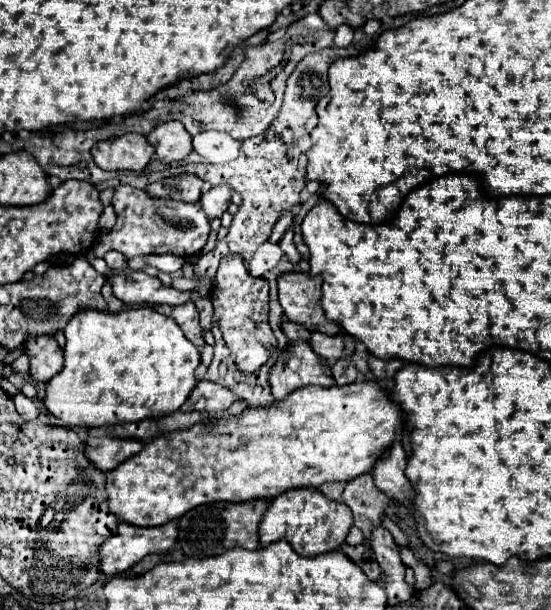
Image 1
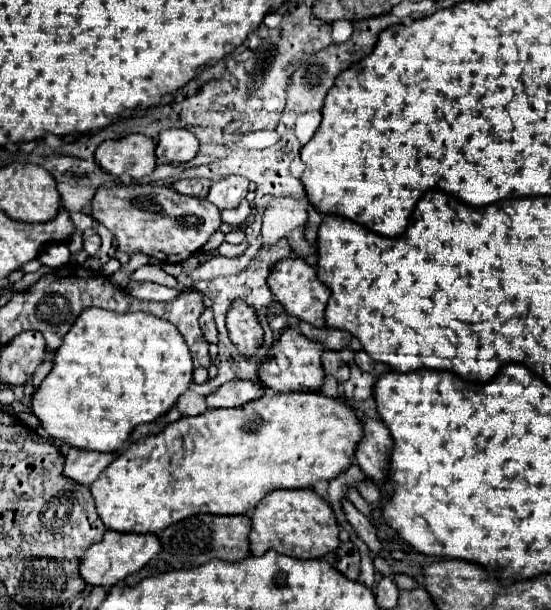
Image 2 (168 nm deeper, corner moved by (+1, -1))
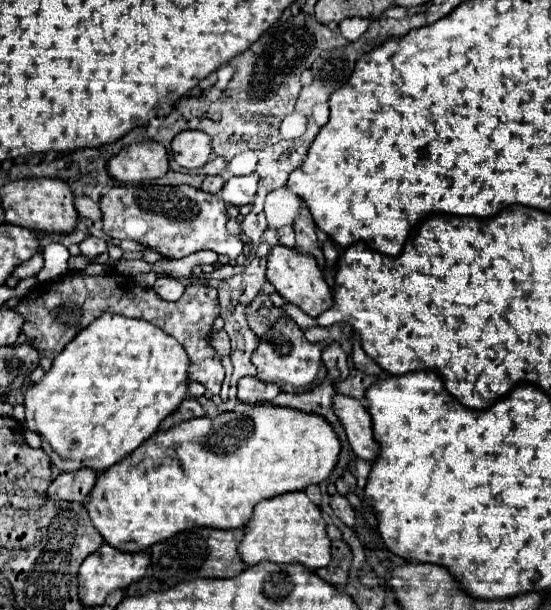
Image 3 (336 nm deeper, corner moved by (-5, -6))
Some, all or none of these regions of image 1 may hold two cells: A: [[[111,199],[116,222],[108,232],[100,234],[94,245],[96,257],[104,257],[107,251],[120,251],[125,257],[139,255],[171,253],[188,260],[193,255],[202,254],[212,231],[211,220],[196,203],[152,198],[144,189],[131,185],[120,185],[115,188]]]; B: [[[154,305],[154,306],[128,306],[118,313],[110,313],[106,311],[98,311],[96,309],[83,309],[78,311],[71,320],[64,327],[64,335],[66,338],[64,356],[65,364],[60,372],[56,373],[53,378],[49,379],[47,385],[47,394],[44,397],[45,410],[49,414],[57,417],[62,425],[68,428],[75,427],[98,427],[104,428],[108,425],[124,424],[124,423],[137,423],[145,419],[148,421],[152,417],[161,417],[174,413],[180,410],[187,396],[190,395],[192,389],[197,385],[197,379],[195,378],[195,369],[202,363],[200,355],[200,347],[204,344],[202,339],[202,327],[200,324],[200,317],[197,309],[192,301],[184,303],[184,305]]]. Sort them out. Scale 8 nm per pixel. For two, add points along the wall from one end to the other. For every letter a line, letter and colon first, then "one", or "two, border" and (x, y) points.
A: one
B: two, border (154, 306), (159, 312), (170, 316), (181, 331), (199, 348)

